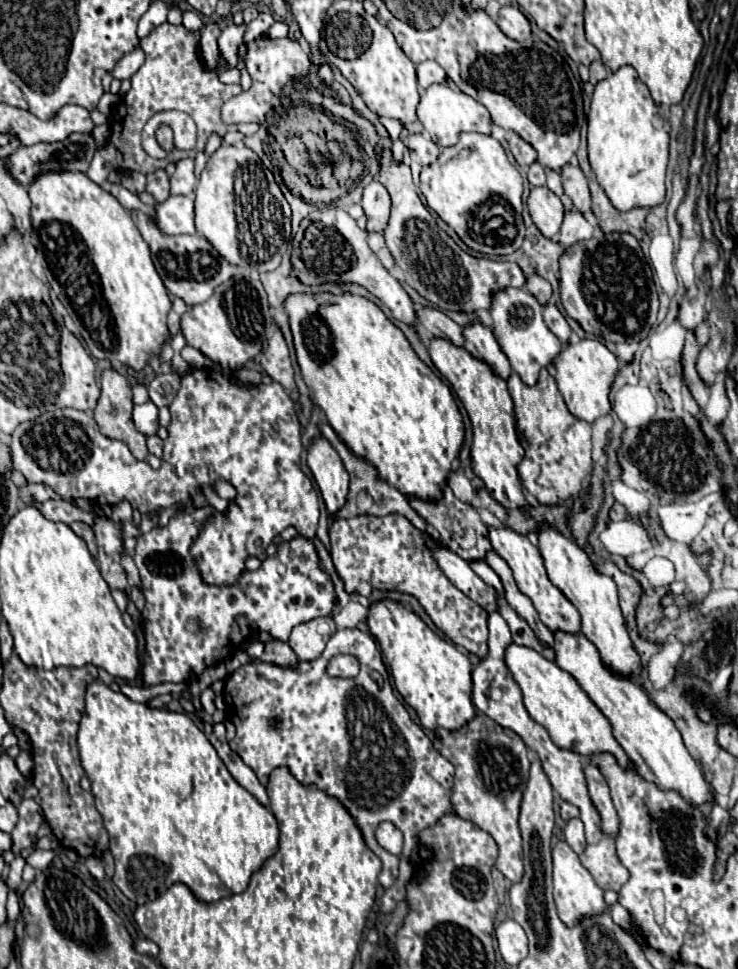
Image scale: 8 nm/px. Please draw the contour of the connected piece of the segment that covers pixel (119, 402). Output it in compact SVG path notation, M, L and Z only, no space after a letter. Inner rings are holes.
M107 369L101 375L101 397L95 407L95 421L103 435L127 443L135 459L145 461L149 457L145 435L137 431L133 419L131 387L123 375Z

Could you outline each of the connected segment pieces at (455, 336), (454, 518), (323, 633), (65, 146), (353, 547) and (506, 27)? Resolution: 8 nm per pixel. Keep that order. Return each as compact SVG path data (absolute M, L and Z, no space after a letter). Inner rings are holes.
M417 309L417 317L421 319L423 327L431 331L433 337L439 337L439 339L449 339L449 343L457 345L457 347L463 347L465 345L465 339L461 339L461 327L449 319L445 313L441 311L435 311L435 309Z
M445 487L445 491L443 491L443 499L439 501L439 503L431 503L431 501L419 501L419 499L411 499L411 507L431 525L431 527L435 527L437 531L439 531L439 537L445 541L445 545L451 549L451 551L455 551L457 555L461 555L467 563L471 563L471 561L477 561L477 559L485 559L485 555L491 551L491 543L489 543L489 531L487 531L487 527L481 523L481 519L479 519L479 513L477 513L477 509L475 507L471 507L471 505L467 505L467 503L461 503L455 495L453 495L453 491L449 489L449 487ZM467 527L471 527L475 533L477 533L477 545L473 547L473 549L463 549L463 547L459 547L457 545L457 541L455 541L455 533L459 531L459 529L467 529Z
M317 617L309 623L301 623L291 631L289 647L293 647L299 661L317 659L325 649L329 637L335 631L335 621L331 617Z
M73 133L65 141L59 141L59 143L37 143L33 147L25 147L25 145L17 147L7 157L7 171L11 173L11 177L17 183L21 183L23 187L29 189L29 185L33 183L33 179L37 179L37 175L43 175L43 173L49 173L49 171L81 171L81 173L87 173L89 163L93 159L93 153L95 153L93 137Z
M391 513L385 517L351 517L337 519L329 529L331 537L331 559L337 575L341 577L345 591L357 593L361 581L367 581L379 591L399 591L413 595L431 621L441 629L455 645L467 653L485 659L487 651L487 611L463 595L437 567L433 551L429 551L427 537L423 531L411 525L403 515Z
M511 5L501 7L497 25L507 37L511 37L515 41L531 39L531 25L529 25L527 17L517 7L511 7Z

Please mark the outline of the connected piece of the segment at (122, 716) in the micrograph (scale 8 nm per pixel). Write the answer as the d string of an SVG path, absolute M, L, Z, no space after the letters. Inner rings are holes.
M99 679L87 687L85 713L79 725L79 755L91 781L97 811L109 833L115 859L113 883L125 897L143 905L157 899L171 885L183 883L203 903L215 903L249 887L253 871L277 851L277 821L245 791L217 757L217 751L183 713L151 709L111 691Z

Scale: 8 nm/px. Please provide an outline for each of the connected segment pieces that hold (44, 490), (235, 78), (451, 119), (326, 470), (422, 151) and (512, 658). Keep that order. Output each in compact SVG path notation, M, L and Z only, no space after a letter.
M27 485L27 487L23 487L21 489L21 499L25 501L25 503L29 503L31 499L35 499L37 503L43 503L43 501L47 501L47 499L61 499L53 489L49 489L49 487L45 487L45 485Z
M221 67L219 71L217 71L217 75L219 75L219 81L221 83L239 83L239 71L233 67Z
M431 85L425 91L425 95L421 95L421 103L417 107L417 117L423 123L425 131L431 135L431 139L441 147L451 147L453 143L457 143L461 133L469 133L469 131L491 135L491 127L493 127L491 115L481 103L471 99L463 91L449 89L447 85Z
M325 437L315 439L307 455L307 465L319 485L329 515L335 515L347 503L349 493L349 475L339 453Z
M409 135L407 139L407 147L413 149L421 161L421 165L429 165L435 163L437 157L441 155L441 149L425 135Z
M511 643L505 651L505 663L519 683L523 691L523 703L529 715L547 729L553 743L561 749L575 751L579 755L591 757L599 753L609 753L617 759L617 763L625 769L631 769L629 757L625 755L623 747L617 743L613 735L613 727L609 719L599 711L599 707L587 697L587 693L579 687L579 683L563 669L559 669L553 661L545 659L541 653Z

